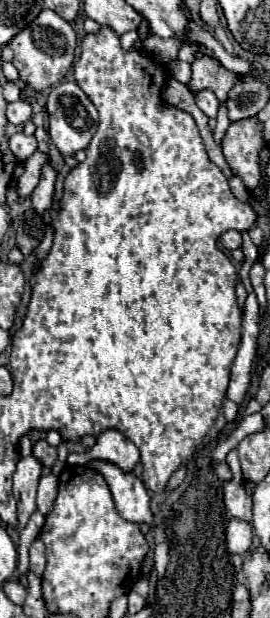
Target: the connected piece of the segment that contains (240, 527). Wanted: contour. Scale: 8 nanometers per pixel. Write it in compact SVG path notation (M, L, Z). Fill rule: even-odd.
M232 519L226 526L226 545L229 553L245 555L251 549L251 523Z

